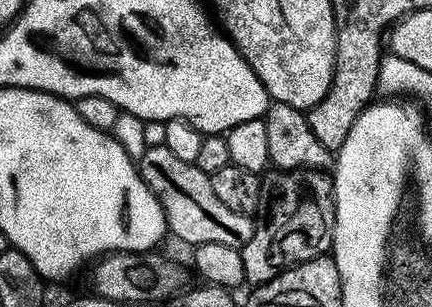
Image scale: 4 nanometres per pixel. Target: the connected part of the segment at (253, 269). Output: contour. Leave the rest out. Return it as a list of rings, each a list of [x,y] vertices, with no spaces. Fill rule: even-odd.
[[[320,170],[270,173],[261,179],[262,190],[258,193],[252,240],[248,240],[248,244],[244,244],[241,249],[246,282],[254,286],[262,286],[290,266],[329,255],[334,244],[334,184],[331,175]]]

